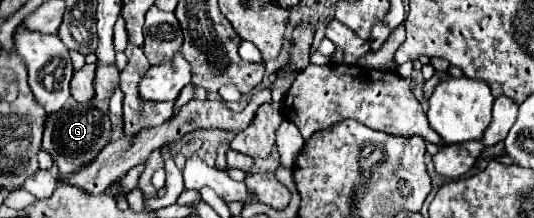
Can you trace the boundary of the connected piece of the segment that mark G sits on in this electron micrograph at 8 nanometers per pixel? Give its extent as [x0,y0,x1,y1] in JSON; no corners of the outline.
[42,65,118,179]

